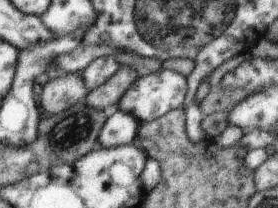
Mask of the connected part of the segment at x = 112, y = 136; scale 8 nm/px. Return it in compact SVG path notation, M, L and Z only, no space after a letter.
M114 109L107 113L107 121L99 135L101 147L115 147L135 142L138 122L133 115Z

